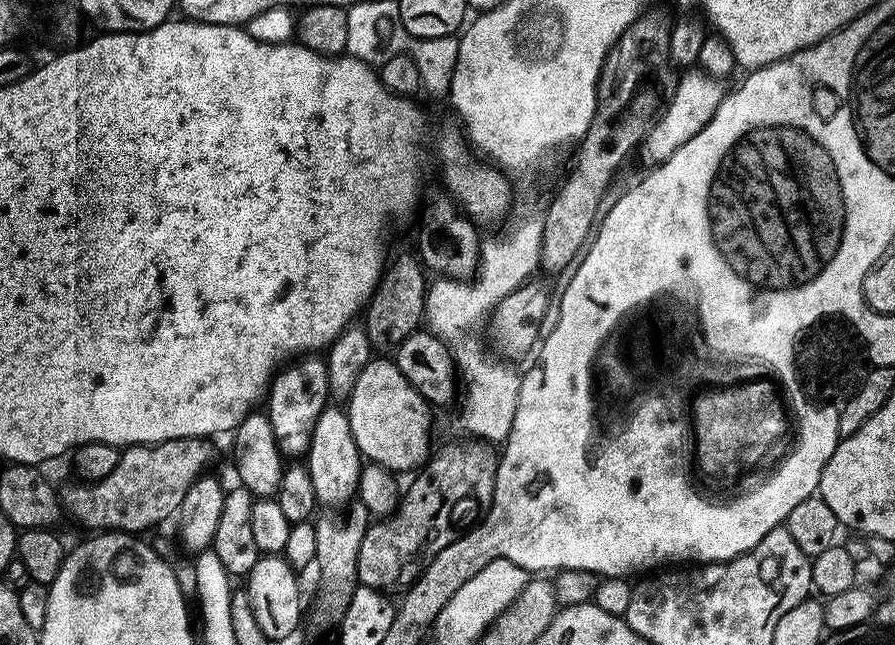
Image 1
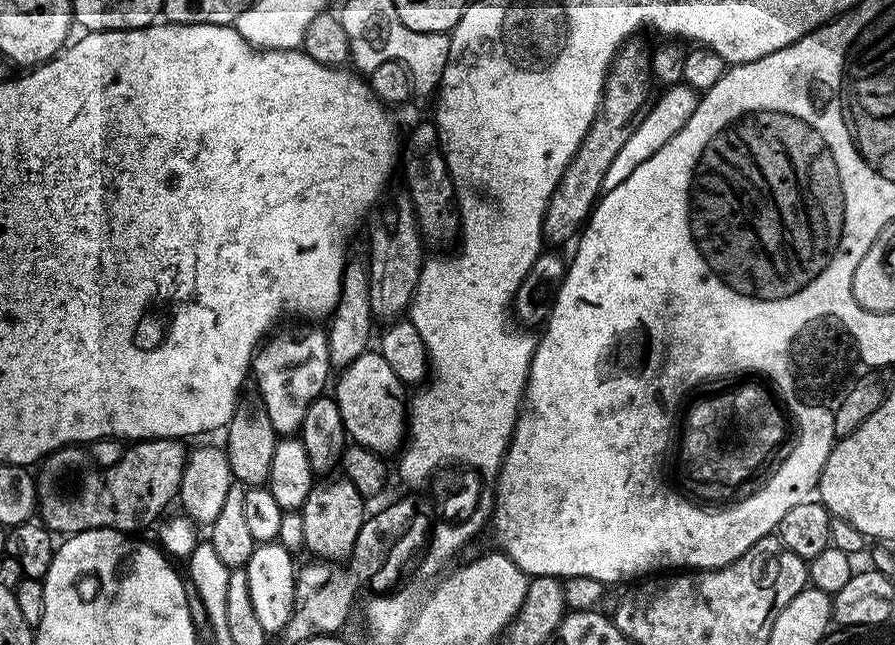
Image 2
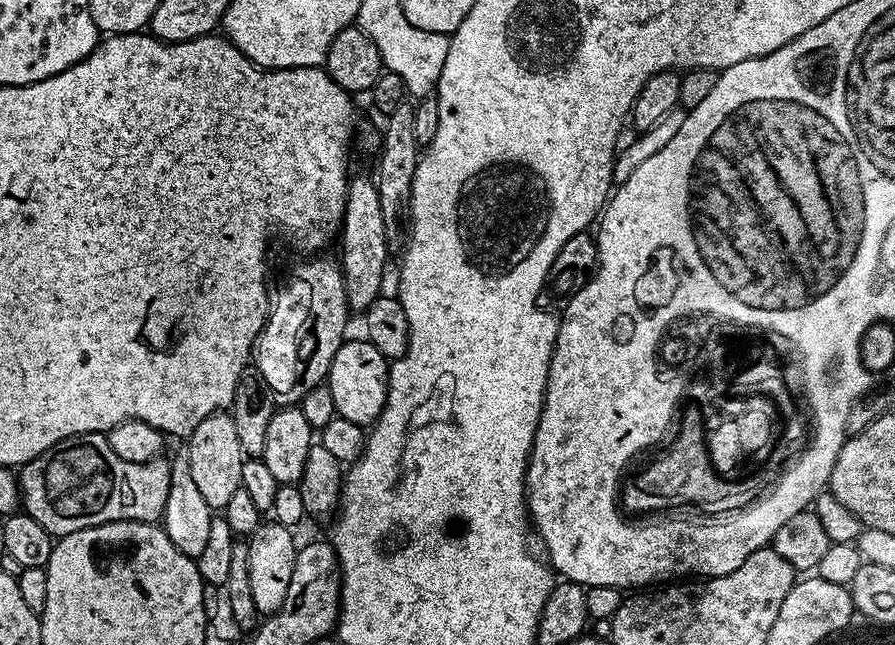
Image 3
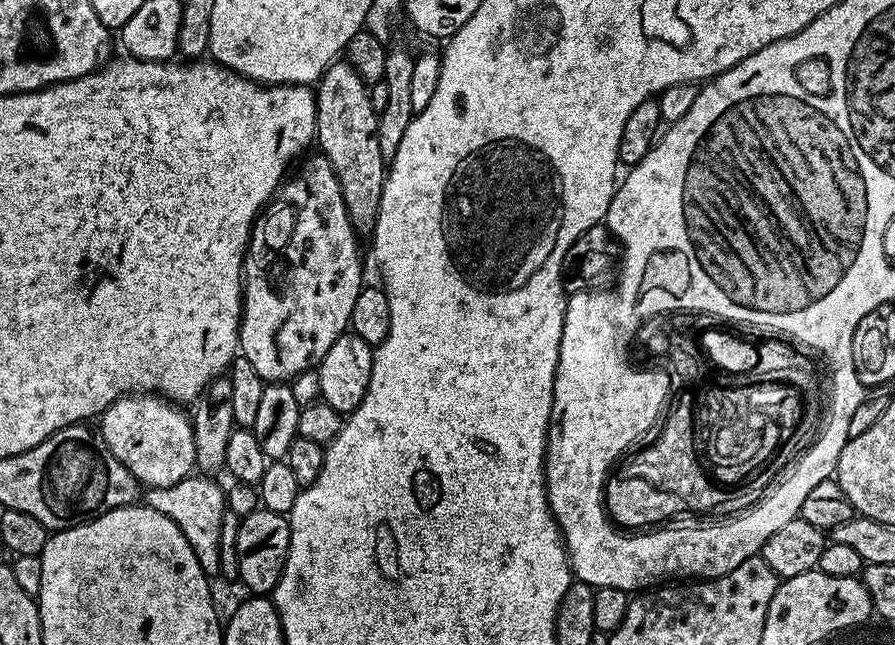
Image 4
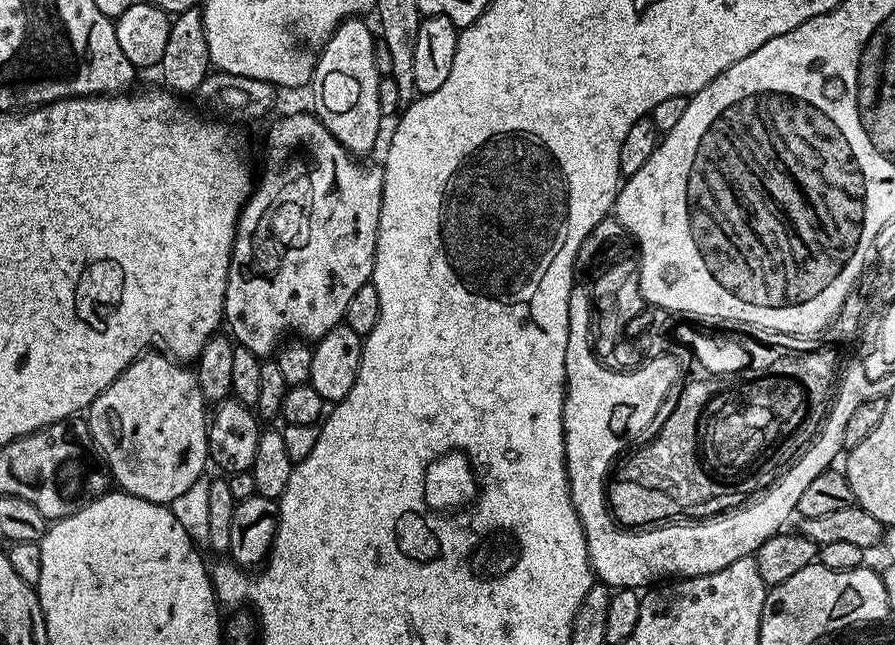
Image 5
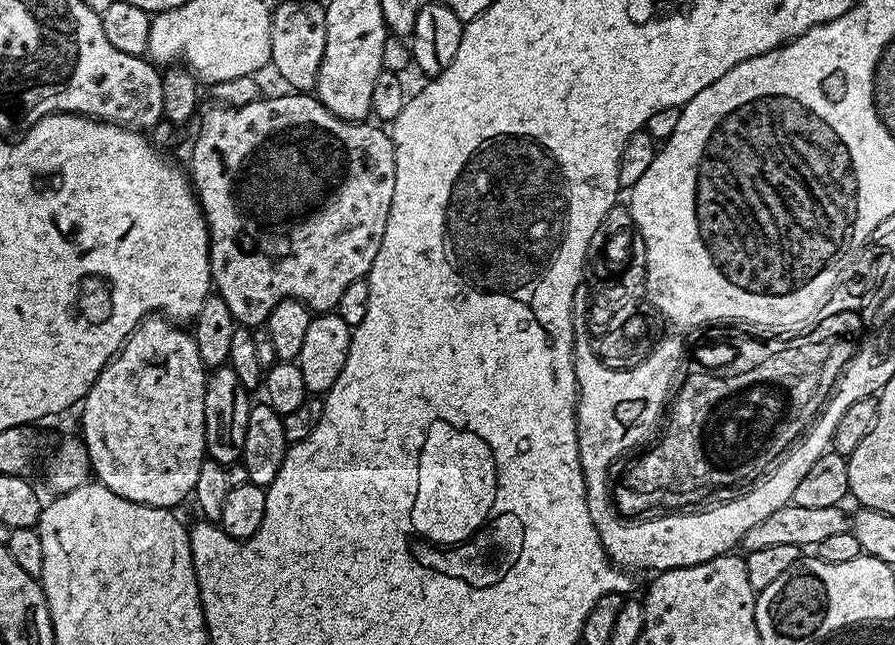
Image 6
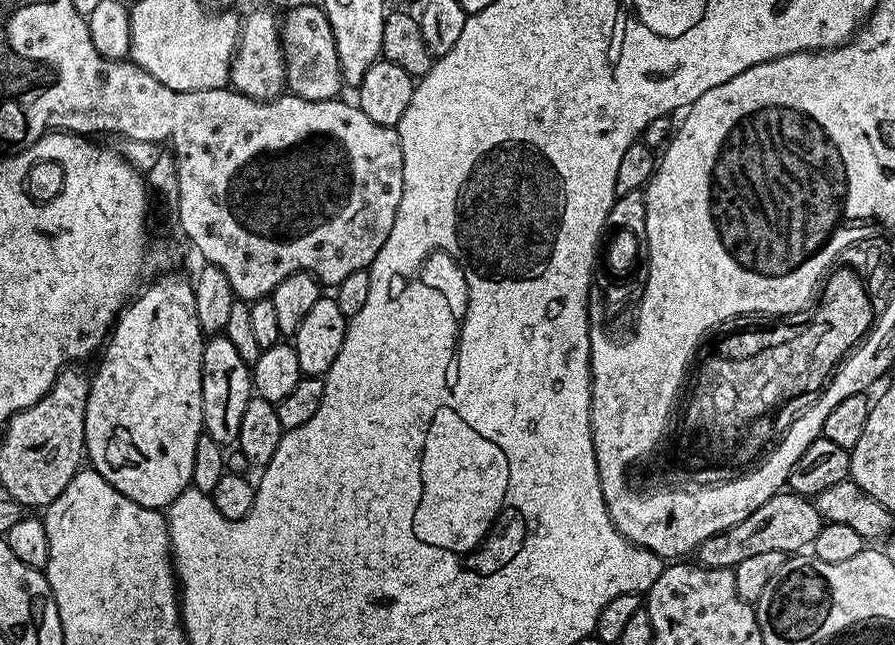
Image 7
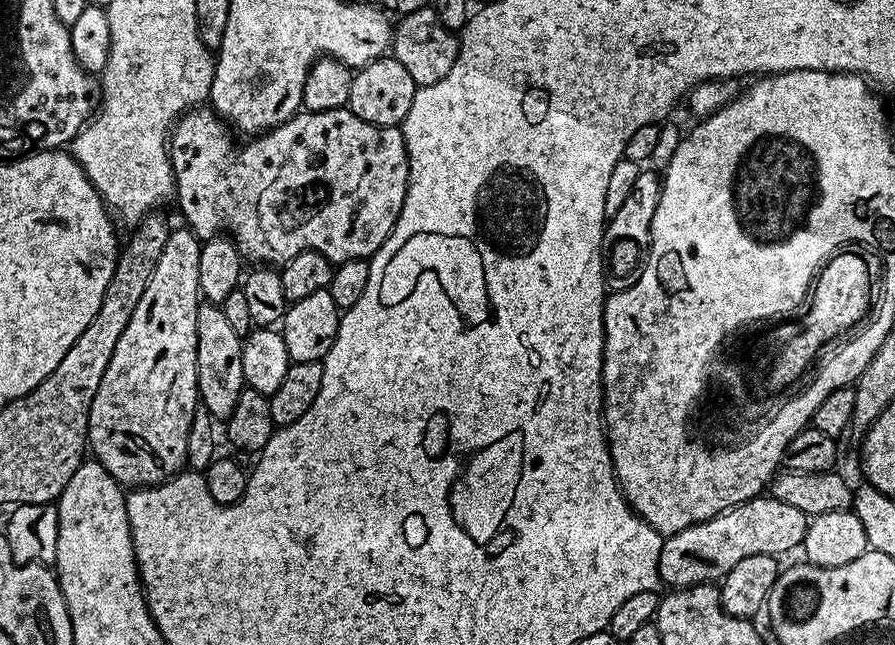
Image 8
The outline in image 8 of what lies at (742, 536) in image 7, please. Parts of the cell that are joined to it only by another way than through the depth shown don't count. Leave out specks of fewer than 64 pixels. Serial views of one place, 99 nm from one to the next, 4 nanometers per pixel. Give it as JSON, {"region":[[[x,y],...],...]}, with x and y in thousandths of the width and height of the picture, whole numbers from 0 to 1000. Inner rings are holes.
{"region":[[[850,766],[819,788],[810,788],[798,803],[784,812],[773,812],[772,817],[745,833],[742,851],[737,854],[737,896],[747,913],[774,912],[777,905],[793,905],[808,901],[825,871],[839,862],[870,864],[872,856],[880,856],[884,850],[893,851],[898,842],[898,829],[903,820],[905,802],[892,784],[883,784],[877,775],[868,775],[861,766]]]}

